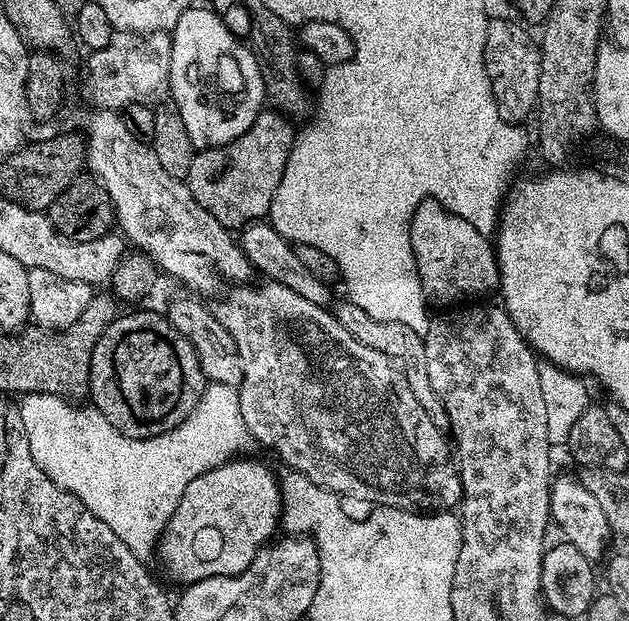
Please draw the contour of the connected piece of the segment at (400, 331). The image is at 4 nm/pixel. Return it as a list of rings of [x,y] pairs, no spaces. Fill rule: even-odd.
[[[342,302],[334,304],[335,320],[345,329],[349,329],[349,333],[353,333],[353,337],[357,337],[357,341],[361,341],[361,345],[369,345],[369,349],[377,349],[382,355],[386,355],[388,359],[398,364],[404,377],[409,381],[409,389],[413,393],[413,397],[417,397],[421,409],[425,409],[425,413],[431,415],[432,421],[438,427],[446,428],[448,426],[447,414],[443,411],[439,394],[433,389],[433,385],[429,385],[429,372],[425,370],[423,336],[418,335],[413,329],[409,329],[409,325],[401,325],[397,321],[377,321],[373,317],[369,317],[369,313],[365,313],[365,309],[361,309],[355,303]]]

